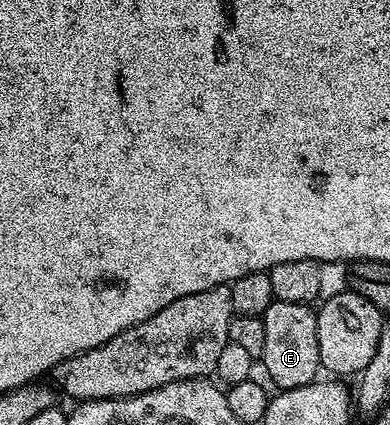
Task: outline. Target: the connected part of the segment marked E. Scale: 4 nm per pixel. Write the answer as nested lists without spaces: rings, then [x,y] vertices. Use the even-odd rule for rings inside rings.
[[[274,299],[263,316],[263,333],[265,334],[263,364],[265,363],[265,371],[269,374],[268,382],[270,384],[273,382],[274,388],[283,391],[295,389],[318,378],[322,365],[319,361],[317,312],[310,304]]]

